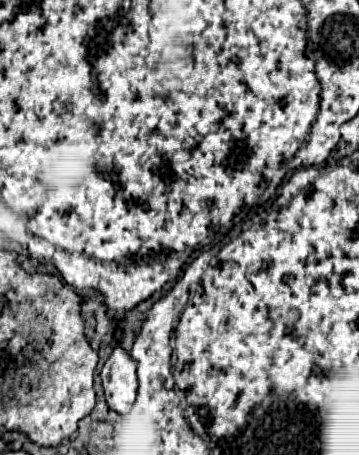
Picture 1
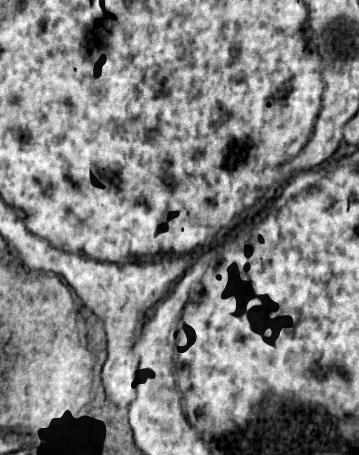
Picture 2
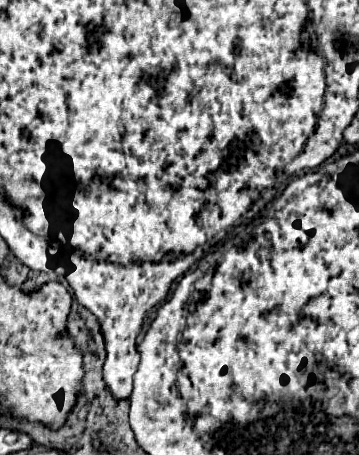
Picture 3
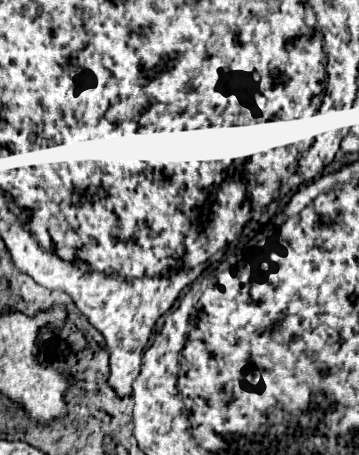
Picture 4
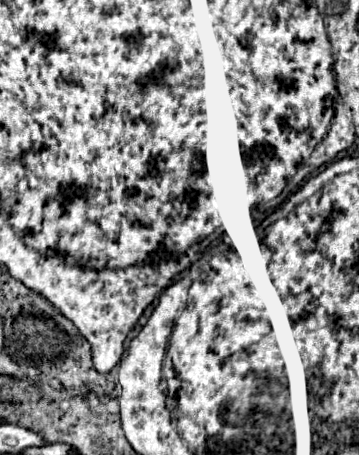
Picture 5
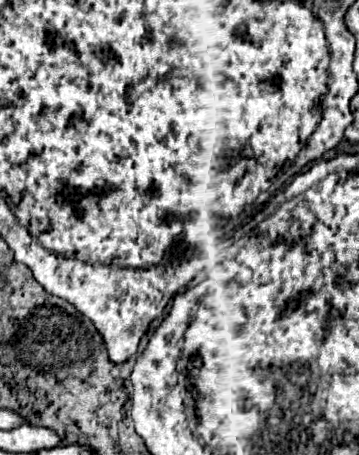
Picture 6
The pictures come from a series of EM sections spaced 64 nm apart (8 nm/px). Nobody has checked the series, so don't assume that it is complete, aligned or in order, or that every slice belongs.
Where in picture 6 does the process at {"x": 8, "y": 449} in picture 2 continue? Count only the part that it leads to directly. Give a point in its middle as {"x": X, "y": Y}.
{"x": 24, "y": 439}

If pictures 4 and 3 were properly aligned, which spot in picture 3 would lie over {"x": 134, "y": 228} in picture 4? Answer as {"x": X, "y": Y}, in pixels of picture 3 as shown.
{"x": 132, "y": 216}

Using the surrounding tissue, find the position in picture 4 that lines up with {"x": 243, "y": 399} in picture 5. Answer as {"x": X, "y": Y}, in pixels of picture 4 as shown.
{"x": 260, "y": 410}

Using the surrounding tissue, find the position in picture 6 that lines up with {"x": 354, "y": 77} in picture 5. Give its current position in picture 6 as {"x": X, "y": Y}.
{"x": 346, "y": 74}

